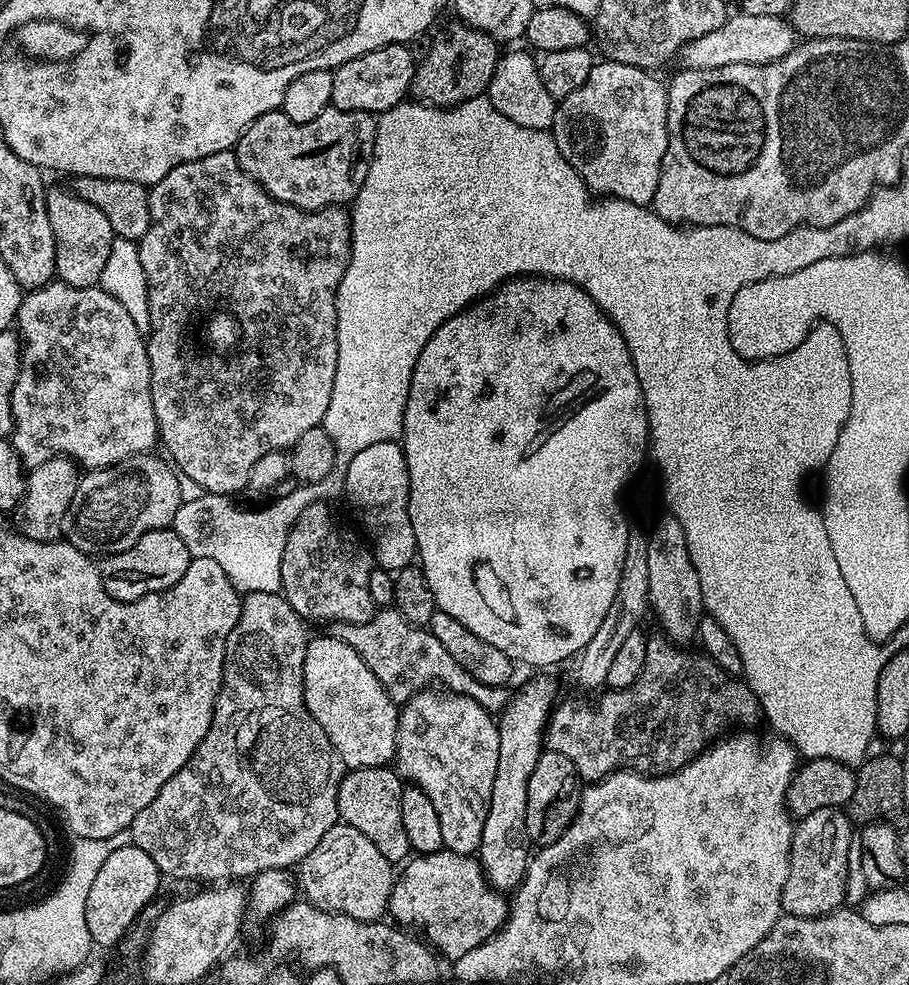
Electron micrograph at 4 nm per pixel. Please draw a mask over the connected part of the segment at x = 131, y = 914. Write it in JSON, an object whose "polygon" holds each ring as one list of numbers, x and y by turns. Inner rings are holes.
{"polygon":[[130,843,122,850,114,850,90,882,90,894,86,894,86,930,90,930,93,945,108,948,111,944,119,945,129,932,132,924,143,917,144,909,153,903,156,891,160,888,162,873,154,866,154,858,146,854,138,845]]}

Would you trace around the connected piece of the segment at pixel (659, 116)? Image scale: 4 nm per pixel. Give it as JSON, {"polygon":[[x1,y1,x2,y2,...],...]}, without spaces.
{"polygon":[[613,60,596,62,593,63,590,70,590,78,586,78,586,82,582,82,582,86,578,86,578,90,574,90,574,94,566,94,566,98,562,98,557,103,554,122,550,129,554,142,558,146,562,158,566,158,566,162,570,162,570,166,574,166,574,170,578,170,578,174,584,179,584,185,588,187,589,193,595,194,597,197,625,200,648,206,651,205,654,194,658,190,660,163,666,154,666,146,668,145,668,90,663,83,659,84,652,76,655,75,651,71,626,66,622,62,614,62]]}

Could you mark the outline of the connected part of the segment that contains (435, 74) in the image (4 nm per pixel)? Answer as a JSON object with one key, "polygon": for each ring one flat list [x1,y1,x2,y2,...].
{"polygon":[[463,22,455,23,446,25,432,36,430,54,417,63,412,79,411,95,417,101,431,102,437,108,453,108,464,100,485,95,502,55,501,45,490,34]]}

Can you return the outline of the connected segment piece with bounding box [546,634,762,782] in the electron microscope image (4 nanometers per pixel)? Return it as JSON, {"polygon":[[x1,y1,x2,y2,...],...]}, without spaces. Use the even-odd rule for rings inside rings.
{"polygon":[[663,634,649,635,646,666,633,684,619,690,601,691,596,701,561,699,548,717,547,751,566,754,584,782,603,780,620,769,665,776,699,756,714,738,723,737,729,730,735,729,739,720,744,726,752,726,748,724,756,719,759,721,762,713,754,690,750,690,740,676,732,676,722,670,722,666,705,656,703,651,691,652,688,648,691,647,681,646]]}

